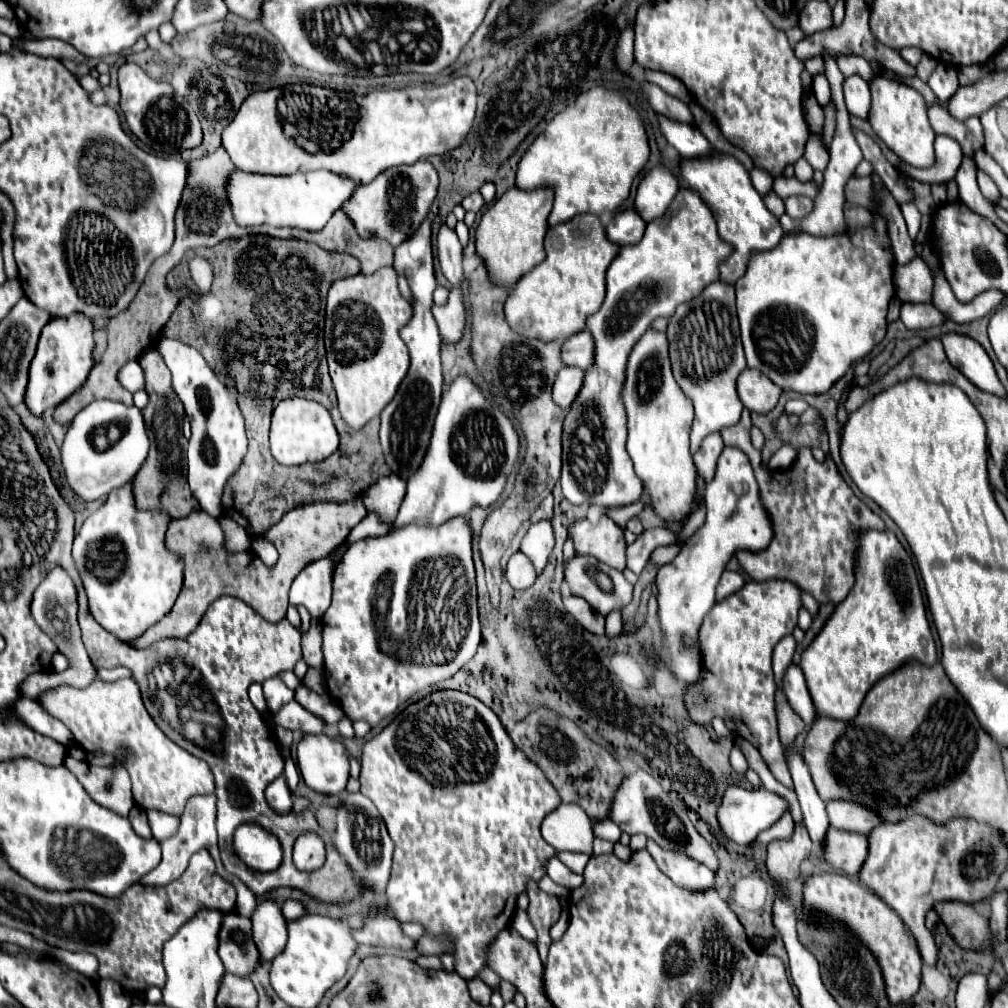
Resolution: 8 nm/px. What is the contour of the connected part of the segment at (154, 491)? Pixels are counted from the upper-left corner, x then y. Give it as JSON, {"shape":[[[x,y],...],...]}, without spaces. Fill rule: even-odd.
{"shape":[[[145,352],[139,362],[147,378],[145,390],[149,394],[149,404],[141,412],[147,424],[151,450],[133,482],[137,508],[165,510],[171,518],[185,518],[193,510],[199,510],[199,502],[193,498],[187,484],[187,440],[183,436],[183,404],[175,396],[175,390],[171,388],[171,372],[157,356],[157,352]]]}

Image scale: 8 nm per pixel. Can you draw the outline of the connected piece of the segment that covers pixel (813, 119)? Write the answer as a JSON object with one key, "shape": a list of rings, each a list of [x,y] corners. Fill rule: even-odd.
{"shape":[[[807,92],[803,98],[803,112],[805,112],[805,120],[809,124],[809,130],[817,136],[821,136],[823,132],[823,108],[819,106],[819,102],[815,100],[813,92]]]}

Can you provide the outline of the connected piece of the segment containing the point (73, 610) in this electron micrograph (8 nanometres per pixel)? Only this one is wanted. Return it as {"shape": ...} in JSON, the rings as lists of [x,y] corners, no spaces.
{"shape":[[[55,566],[53,570],[49,570],[45,580],[37,586],[35,596],[33,596],[33,604],[31,604],[31,614],[33,614],[35,622],[37,622],[37,626],[45,634],[49,634],[53,638],[59,652],[65,654],[71,660],[69,670],[59,672],[59,674],[51,674],[49,686],[63,686],[63,684],[69,684],[73,688],[89,686],[97,678],[97,672],[95,672],[91,660],[87,656],[87,650],[85,650],[83,642],[81,642],[81,630],[79,630],[79,624],[77,624],[77,592],[75,592],[75,584],[73,584],[71,576],[63,568]]]}

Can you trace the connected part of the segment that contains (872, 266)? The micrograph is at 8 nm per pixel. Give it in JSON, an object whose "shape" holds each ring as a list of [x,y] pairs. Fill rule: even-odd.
{"shape":[[[873,214],[869,226],[847,230],[835,236],[795,234],[763,252],[753,252],[745,276],[735,284],[741,342],[749,368],[761,370],[773,384],[799,394],[827,392],[853,362],[865,358],[887,330],[887,308],[895,294],[895,256],[887,236],[887,220]]]}

